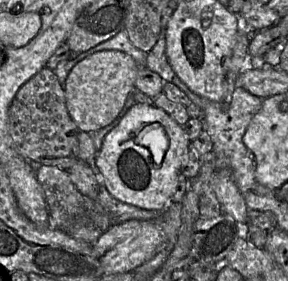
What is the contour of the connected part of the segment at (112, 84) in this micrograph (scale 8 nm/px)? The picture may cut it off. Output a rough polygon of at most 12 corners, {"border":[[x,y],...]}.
{"border":[[116,50],[77,63],[63,89],[78,129],[111,124],[140,66]]}

